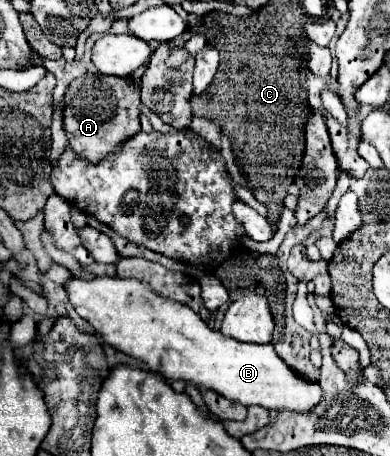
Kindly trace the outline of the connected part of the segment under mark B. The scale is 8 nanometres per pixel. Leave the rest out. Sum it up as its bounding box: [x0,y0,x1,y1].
[66,276,324,412]

